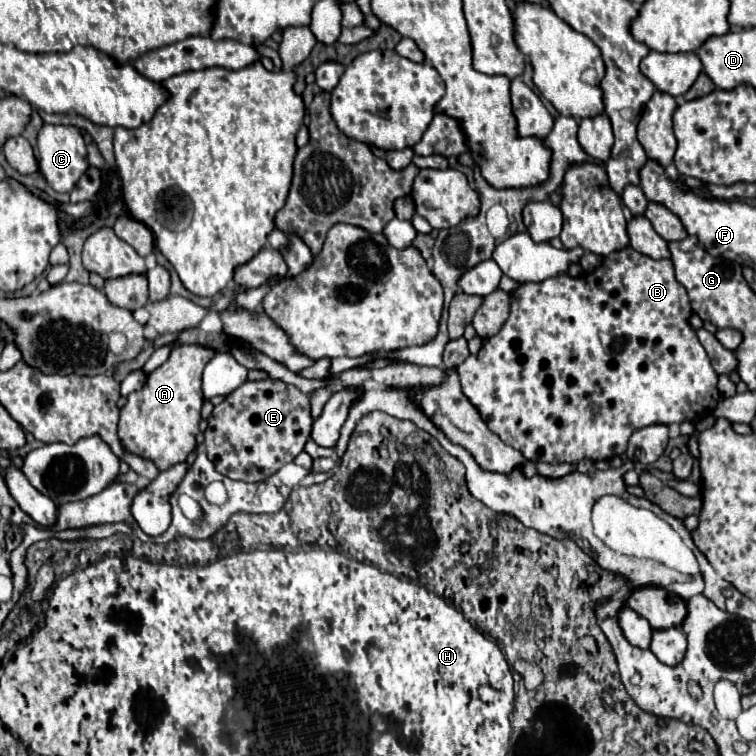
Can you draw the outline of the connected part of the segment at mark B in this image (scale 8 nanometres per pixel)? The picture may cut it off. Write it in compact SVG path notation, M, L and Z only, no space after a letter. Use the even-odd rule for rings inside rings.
M624 248L620 252L612 252L604 258L604 264L596 268L596 272L572 278L568 274L554 276L538 284L522 284L518 290L512 292L512 312L506 320L504 328L482 342L478 354L472 354L458 366L458 376L462 382L464 396L472 402L472 406L480 412L486 426L508 446L520 450L532 462L548 462L560 464L570 462L576 464L584 458L590 460L610 460L612 456L624 454L628 446L628 438L632 432L652 426L652 424L682 424L688 420L698 418L704 412L710 412L720 402L718 392L718 374L712 372L712 364L708 364L708 356L702 344L696 340L696 332L688 324L688 316L692 314L686 288L674 276L672 260L652 260L634 248Z

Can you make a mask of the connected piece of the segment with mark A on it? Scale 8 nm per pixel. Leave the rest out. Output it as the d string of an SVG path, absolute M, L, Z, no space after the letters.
M194 344L174 346L170 358L148 374L144 386L128 396L126 406L120 410L118 436L126 452L152 460L158 470L184 462L196 448L196 434L200 432L202 396L202 370L212 360L214 350Z

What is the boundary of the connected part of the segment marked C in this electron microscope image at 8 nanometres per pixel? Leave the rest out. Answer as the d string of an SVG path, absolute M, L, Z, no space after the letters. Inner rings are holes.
M44 124L42 130L38 132L38 152L40 152L40 172L56 192L70 192L80 180L80 176L88 170L86 144L82 140L80 130L74 126Z

